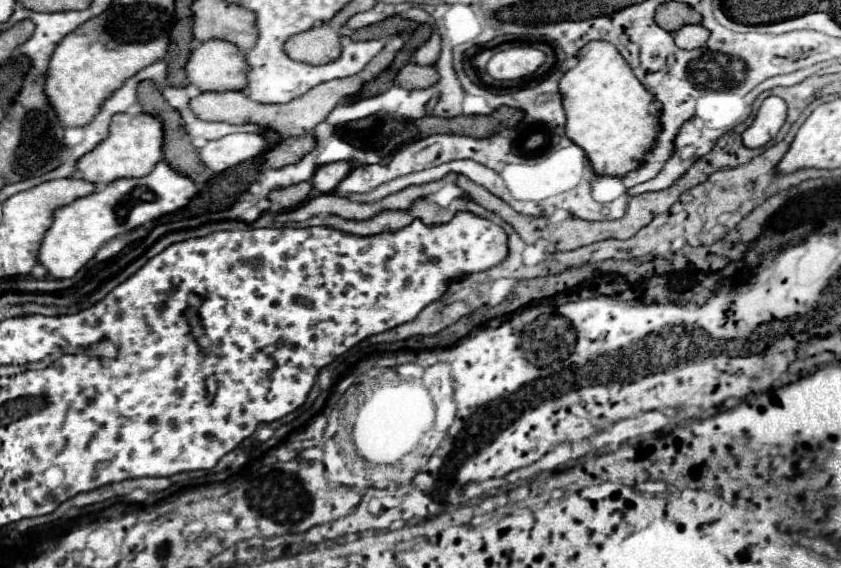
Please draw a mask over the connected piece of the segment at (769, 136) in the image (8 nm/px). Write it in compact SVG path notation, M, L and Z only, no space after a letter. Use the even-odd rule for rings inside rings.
M779 96L763 100L753 124L743 132L743 144L747 148L761 148L777 136L787 118L787 104Z

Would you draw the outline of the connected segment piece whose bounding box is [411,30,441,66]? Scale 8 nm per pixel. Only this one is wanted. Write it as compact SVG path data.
M433 30L431 38L419 50L415 50L411 62L421 64L421 66L433 66L437 62L439 54L441 54L441 36L437 30Z

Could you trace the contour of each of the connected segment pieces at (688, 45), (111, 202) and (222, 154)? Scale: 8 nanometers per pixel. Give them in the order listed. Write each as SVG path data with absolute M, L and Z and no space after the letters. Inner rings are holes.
M691 24L691 26L683 26L681 30L675 32L675 44L679 48L685 50L693 50L693 48L701 48L707 40L709 40L709 30L703 24Z
M165 160L143 178L115 180L93 194L55 210L53 224L39 248L39 262L53 278L71 278L97 254L103 242L127 234L139 226L149 226L157 218L187 206L197 192L199 186L187 174L171 168Z
M231 134L213 142L207 142L199 156L213 170L223 172L245 160L253 160L267 150L267 140L263 134Z

